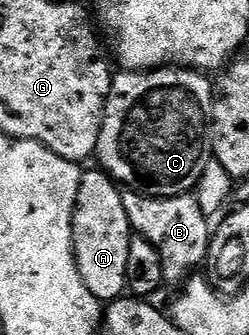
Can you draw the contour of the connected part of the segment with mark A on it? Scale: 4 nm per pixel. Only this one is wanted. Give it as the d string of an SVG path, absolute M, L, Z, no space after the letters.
M85 171L80 178L76 209L72 215L72 245L78 274L86 282L86 290L101 302L111 302L125 295L128 287L126 258L130 258L130 242L134 235L132 223L122 206L124 192L107 172Z

